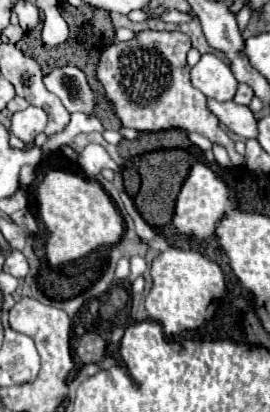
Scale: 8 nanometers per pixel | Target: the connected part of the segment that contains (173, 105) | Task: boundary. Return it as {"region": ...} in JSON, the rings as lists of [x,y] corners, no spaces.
{"region":[[[142,31],[128,43],[114,43],[104,49],[98,67],[98,79],[106,89],[108,101],[116,105],[118,117],[124,127],[136,131],[162,131],[162,129],[188,129],[196,131],[210,141],[216,141],[228,149],[233,166],[244,165],[234,149],[234,141],[220,127],[218,119],[208,111],[206,97],[192,87],[190,67],[186,53],[190,49],[190,37],[178,31]]]}

